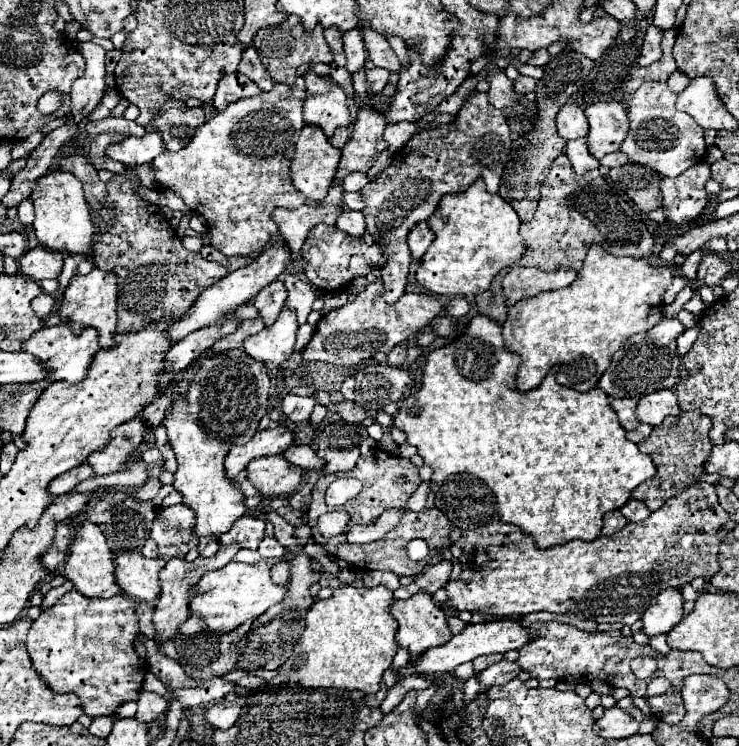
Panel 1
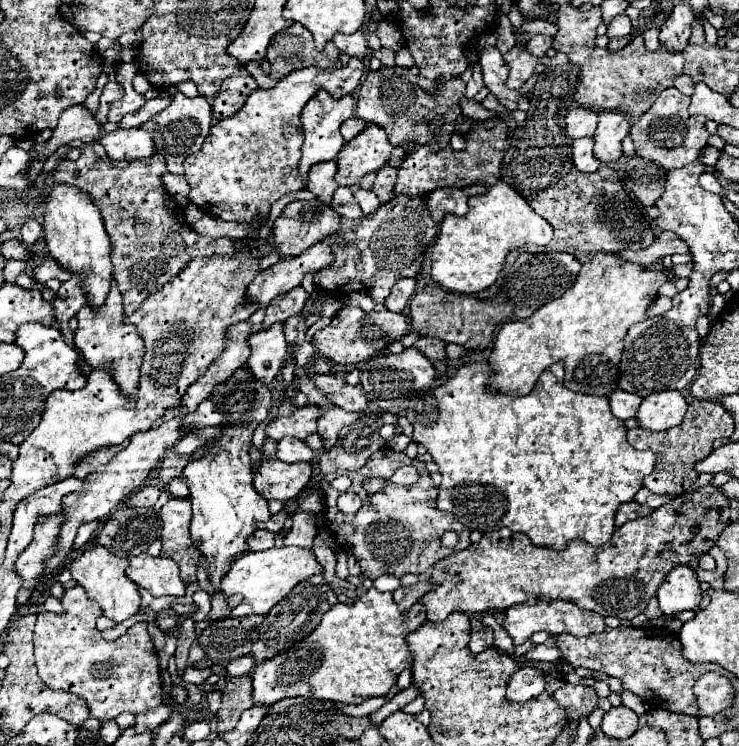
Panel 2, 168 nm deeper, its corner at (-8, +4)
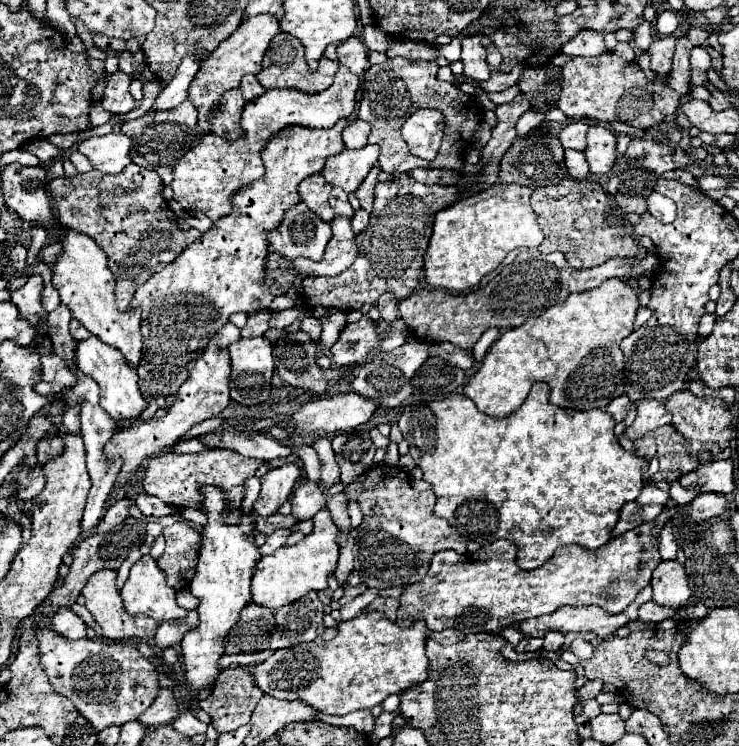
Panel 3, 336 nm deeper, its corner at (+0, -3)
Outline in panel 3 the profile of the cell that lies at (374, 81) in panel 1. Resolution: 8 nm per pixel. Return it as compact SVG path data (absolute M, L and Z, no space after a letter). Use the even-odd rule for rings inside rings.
M366 26L362 32L362 40L368 50L376 50L376 52L386 52L392 42L392 38L384 34L378 26Z

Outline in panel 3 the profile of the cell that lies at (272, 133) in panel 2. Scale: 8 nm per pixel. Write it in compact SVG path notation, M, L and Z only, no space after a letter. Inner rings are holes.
M346 66L334 76L330 88L320 94L306 94L296 88L272 88L266 94L254 98L244 106L244 114L240 120L242 136L238 140L228 140L218 134L204 134L202 140L174 166L172 174L172 190L174 200L186 212L202 212L212 222L218 222L222 216L232 212L232 198L240 186L262 178L264 166L260 160L262 146L268 144L284 126L302 124L310 128L332 128L340 118L348 118L356 106L356 90L358 90L358 76L352 74Z

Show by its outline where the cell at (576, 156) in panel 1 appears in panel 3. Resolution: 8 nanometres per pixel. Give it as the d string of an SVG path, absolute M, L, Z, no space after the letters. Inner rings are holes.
M566 150L564 152L564 162L566 162L566 168L568 168L568 174L576 180L584 180L588 178L588 162L584 158L584 152L578 152L578 150Z

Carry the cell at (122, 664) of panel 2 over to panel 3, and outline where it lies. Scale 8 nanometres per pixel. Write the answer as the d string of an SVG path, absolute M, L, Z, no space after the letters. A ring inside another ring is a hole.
M46 628L36 630L36 640L38 662L52 688L66 696L96 730L138 720L160 690L154 666L138 652L138 640L128 638L116 644L102 644L88 638L70 640Z

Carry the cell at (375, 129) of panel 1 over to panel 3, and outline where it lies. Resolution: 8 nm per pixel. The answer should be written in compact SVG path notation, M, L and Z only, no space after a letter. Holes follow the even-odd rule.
M368 144L360 150L344 150L332 158L328 158L322 176L332 184L340 186L344 192L354 192L370 168L378 162L380 156L380 146Z

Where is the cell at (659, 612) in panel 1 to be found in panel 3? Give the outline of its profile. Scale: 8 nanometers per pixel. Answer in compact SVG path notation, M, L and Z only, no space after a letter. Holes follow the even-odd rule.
M670 560L670 562L662 562L654 574L652 574L652 582L650 582L654 596L652 600L660 606L668 606L668 608L680 608L686 606L692 592L688 588L688 580L686 580L686 572L684 566L678 560Z

